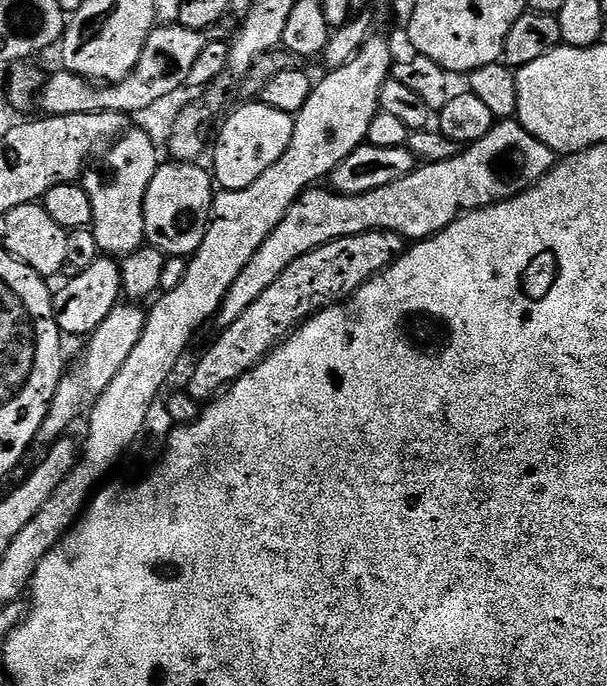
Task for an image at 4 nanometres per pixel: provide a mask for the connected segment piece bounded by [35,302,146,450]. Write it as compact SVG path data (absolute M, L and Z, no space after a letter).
M120 302L106 318L102 318L100 325L90 333L84 348L84 357L80 360L80 368L69 367L60 380L58 390L48 407L46 418L42 426L38 426L35 447L40 450L47 449L54 441L60 439L69 431L68 427L76 419L83 417L94 406L94 402L114 382L114 377L118 370L122 370L122 365L126 363L126 358L130 358L134 346L138 346L138 338L142 338L144 320L146 312L139 303Z

